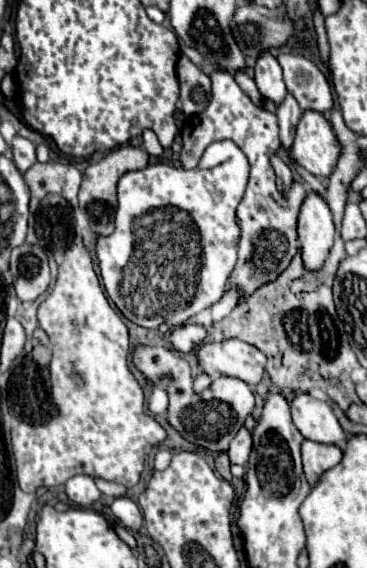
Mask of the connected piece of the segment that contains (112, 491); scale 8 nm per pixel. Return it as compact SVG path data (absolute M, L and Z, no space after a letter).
M95 478L95 482L99 484L99 490L101 490L103 494L107 494L107 496L119 498L119 496L125 494L125 488L123 488L121 484L117 484L117 482L107 482L107 480L103 480L103 478Z

